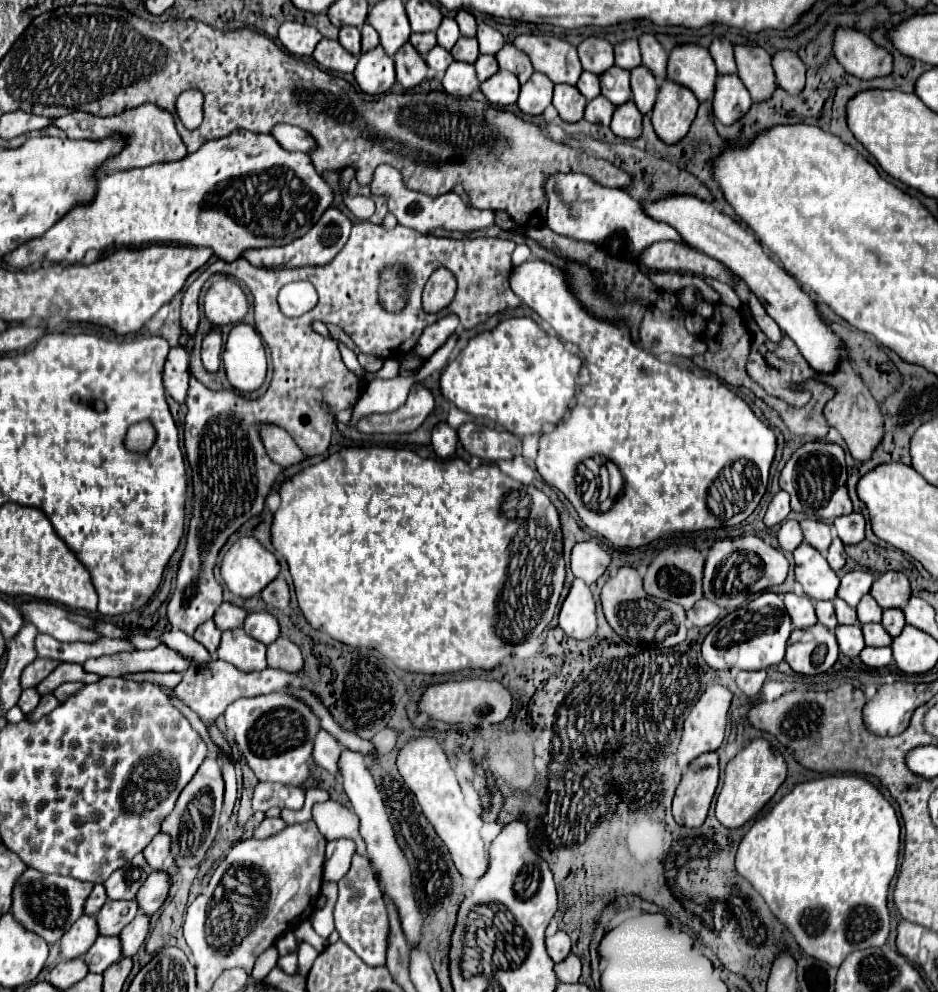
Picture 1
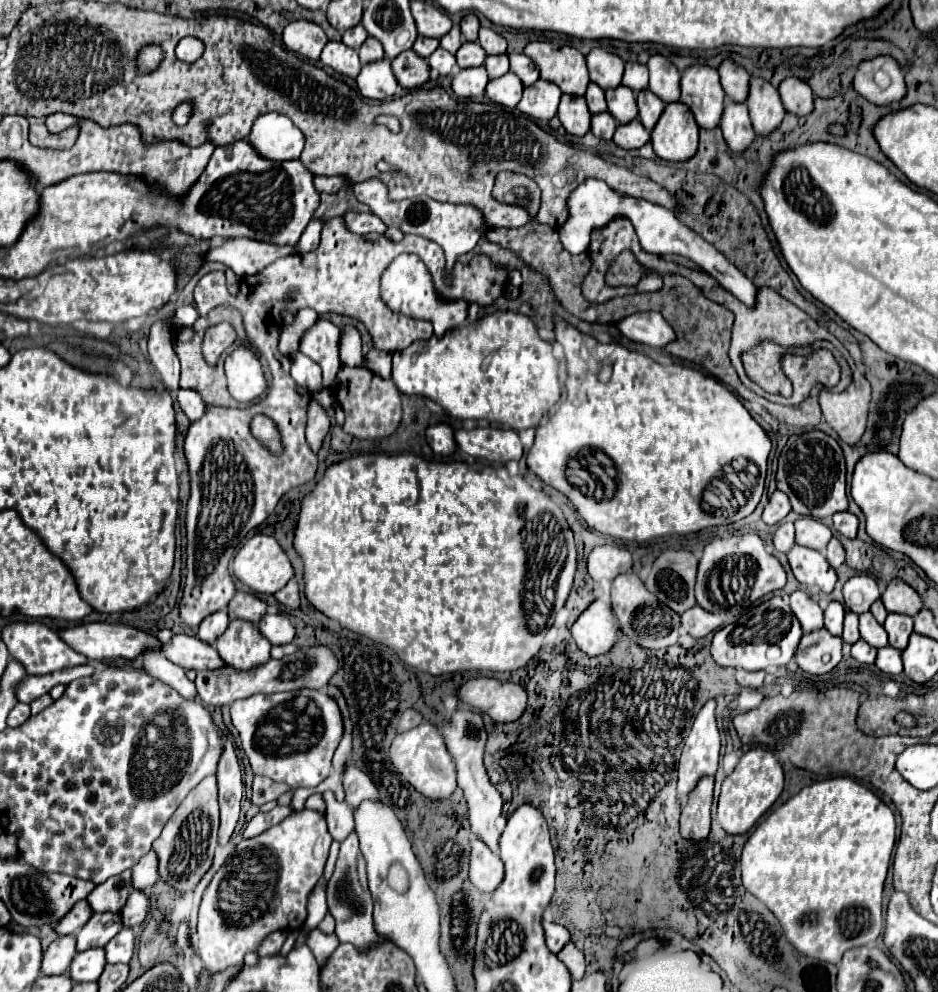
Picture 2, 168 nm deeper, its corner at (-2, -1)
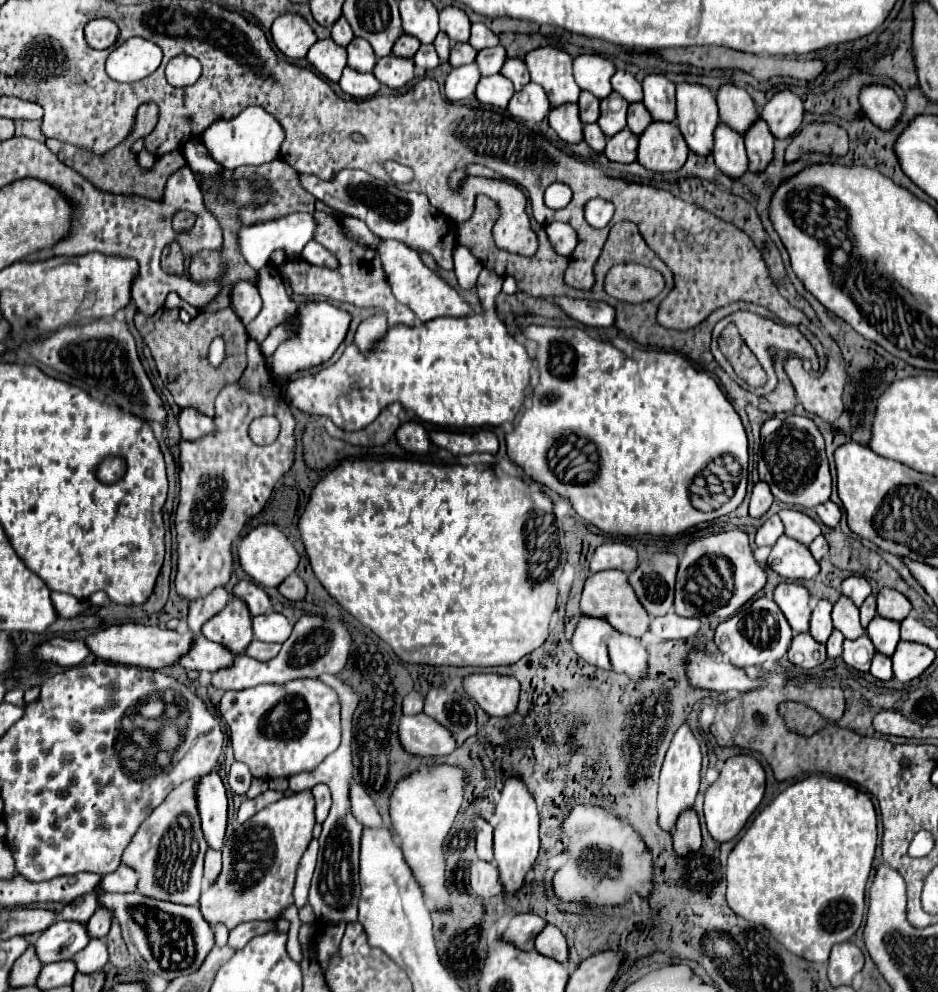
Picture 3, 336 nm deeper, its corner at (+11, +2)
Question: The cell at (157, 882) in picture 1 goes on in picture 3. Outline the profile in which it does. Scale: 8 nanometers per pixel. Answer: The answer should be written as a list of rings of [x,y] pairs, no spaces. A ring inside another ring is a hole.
[[[97,909],[87,923],[89,937],[105,937],[111,929],[111,921],[113,921],[113,915],[109,913],[109,909]]]

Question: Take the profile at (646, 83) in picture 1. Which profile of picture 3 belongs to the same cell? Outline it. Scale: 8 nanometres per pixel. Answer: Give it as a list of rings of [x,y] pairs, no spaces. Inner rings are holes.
[[[641,101],[637,103],[629,103],[629,111],[627,111],[627,127],[631,129],[631,133],[639,135],[645,131],[645,127],[649,125],[649,121],[653,121],[651,113],[645,109],[645,105]]]

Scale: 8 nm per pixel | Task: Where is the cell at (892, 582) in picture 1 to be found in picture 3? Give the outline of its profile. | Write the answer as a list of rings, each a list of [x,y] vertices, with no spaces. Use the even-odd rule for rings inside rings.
[[[883,587],[877,593],[877,615],[893,621],[903,621],[909,615],[909,611],[911,603],[903,593],[889,587]]]

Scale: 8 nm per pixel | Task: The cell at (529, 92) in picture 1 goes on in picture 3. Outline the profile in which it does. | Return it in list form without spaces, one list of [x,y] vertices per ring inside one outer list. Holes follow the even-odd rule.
[[[529,83],[525,85],[525,89],[517,91],[511,101],[509,101],[509,107],[511,115],[519,117],[519,119],[525,119],[525,121],[541,121],[551,105],[549,105],[549,99],[545,97],[545,91],[541,89],[541,85],[537,83]]]

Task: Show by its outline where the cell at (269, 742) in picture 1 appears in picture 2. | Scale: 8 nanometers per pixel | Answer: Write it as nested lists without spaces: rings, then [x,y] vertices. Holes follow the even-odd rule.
[[[302,688],[302,690],[278,692],[270,696],[258,694],[258,696],[250,696],[244,700],[236,700],[230,706],[230,716],[232,716],[234,728],[240,734],[242,748],[250,760],[254,774],[268,776],[274,782],[286,782],[292,790],[302,788],[302,786],[314,788],[328,778],[332,756],[344,734],[344,722],[342,722],[342,714],[340,714],[336,700],[330,698],[326,692]]]

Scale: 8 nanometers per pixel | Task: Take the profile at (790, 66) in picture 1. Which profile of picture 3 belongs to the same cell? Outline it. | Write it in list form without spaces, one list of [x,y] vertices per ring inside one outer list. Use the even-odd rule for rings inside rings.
[[[783,89],[769,99],[761,117],[767,121],[767,125],[775,137],[789,137],[801,125],[803,101],[789,89]]]

